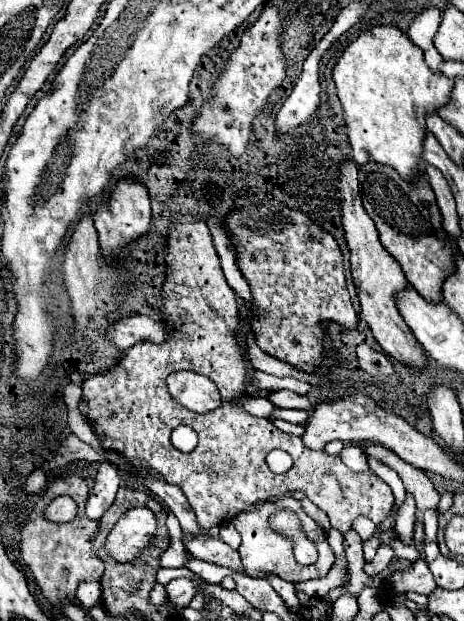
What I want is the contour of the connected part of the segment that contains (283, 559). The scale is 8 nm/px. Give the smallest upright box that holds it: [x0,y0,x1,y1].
[235,497,333,583]

